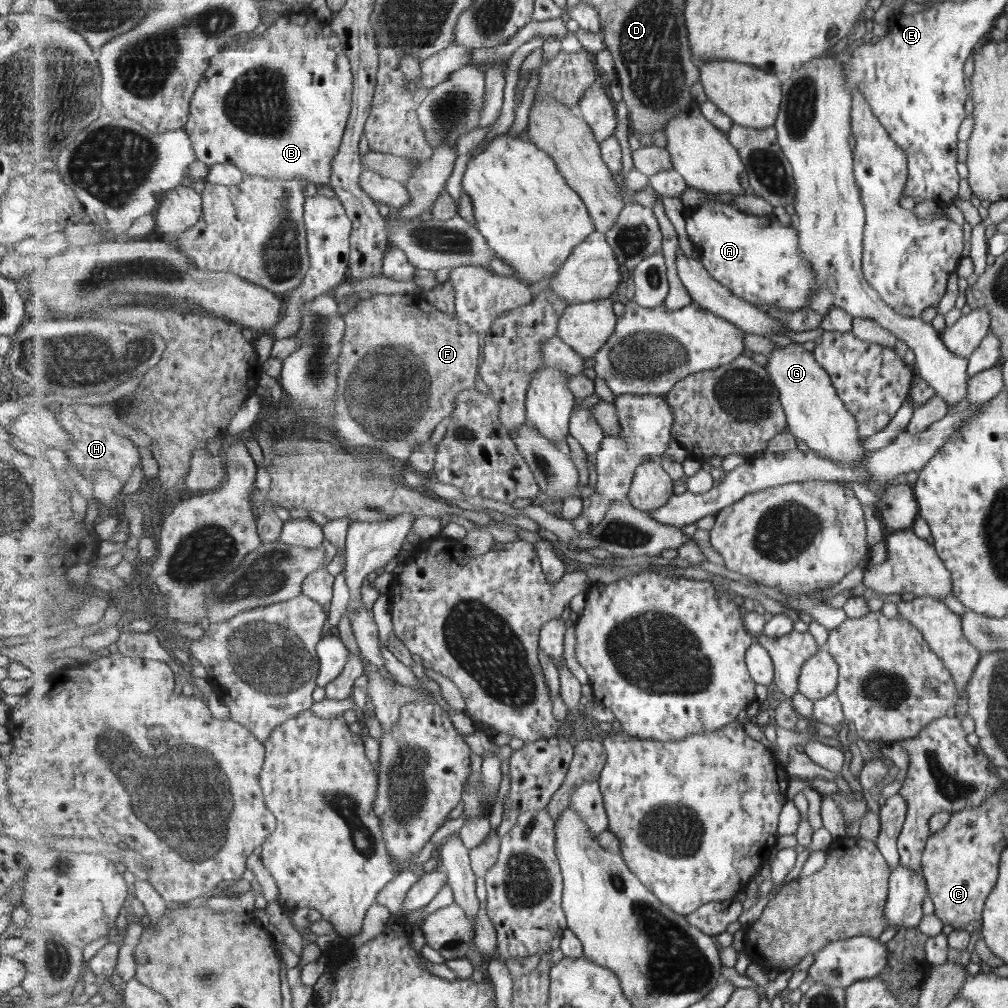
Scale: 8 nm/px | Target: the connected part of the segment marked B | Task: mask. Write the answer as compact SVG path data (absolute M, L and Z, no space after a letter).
M309 11L288 13L279 16L260 35L253 36L244 43L234 42L225 52L220 52L211 58L210 67L193 95L189 121L185 126L193 148L196 150L197 160L210 168L217 164L231 164L241 170L245 176L265 177L267 179L301 179L308 183L331 185L333 176L333 160L343 144L345 132L348 130L352 114L355 78L351 59L343 47L329 21L321 20Z

